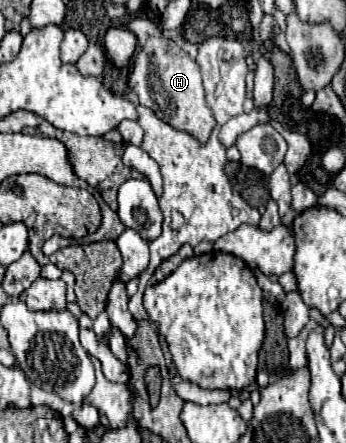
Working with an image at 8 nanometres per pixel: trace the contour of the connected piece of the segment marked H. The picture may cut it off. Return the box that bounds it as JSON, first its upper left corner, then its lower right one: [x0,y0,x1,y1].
[128,36,216,142]

